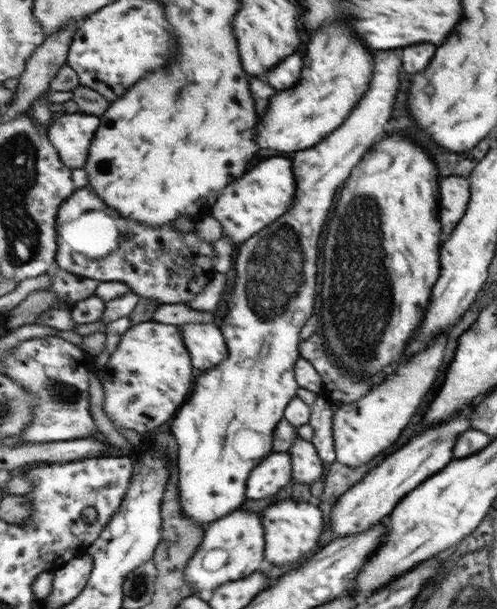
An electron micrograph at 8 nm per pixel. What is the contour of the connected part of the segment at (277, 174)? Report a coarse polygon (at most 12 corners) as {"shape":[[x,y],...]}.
{"shape":[[289,155],[247,171],[209,211],[243,243],[287,213]]}

